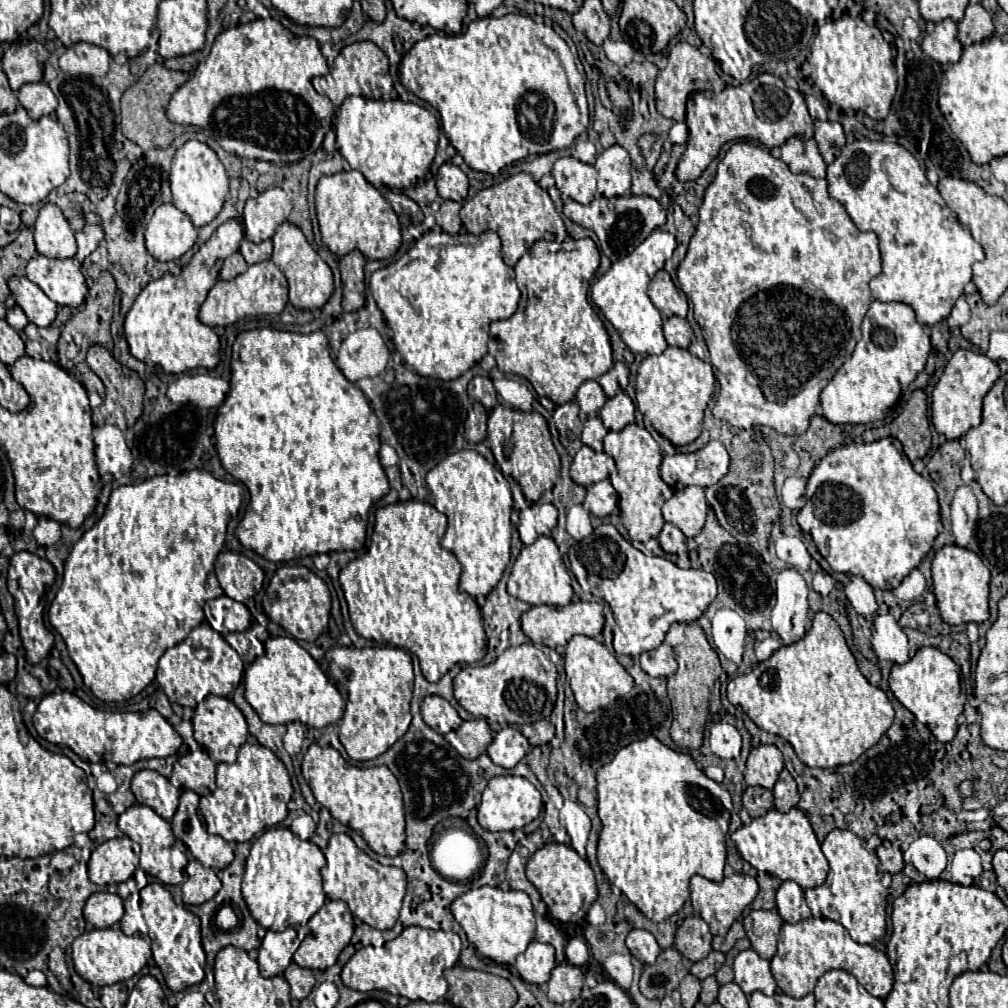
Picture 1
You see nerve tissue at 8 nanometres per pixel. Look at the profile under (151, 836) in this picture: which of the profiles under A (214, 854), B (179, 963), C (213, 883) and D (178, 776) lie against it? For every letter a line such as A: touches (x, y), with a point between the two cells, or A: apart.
A: touches (177, 839)
B: touches (161, 883)
C: touches (184, 871)
D: apart

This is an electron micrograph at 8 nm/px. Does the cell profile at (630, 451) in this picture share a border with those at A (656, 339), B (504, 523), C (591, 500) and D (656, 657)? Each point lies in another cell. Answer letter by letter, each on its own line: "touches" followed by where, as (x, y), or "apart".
A: apart
B: apart
C: touches (615, 491)
D: apart

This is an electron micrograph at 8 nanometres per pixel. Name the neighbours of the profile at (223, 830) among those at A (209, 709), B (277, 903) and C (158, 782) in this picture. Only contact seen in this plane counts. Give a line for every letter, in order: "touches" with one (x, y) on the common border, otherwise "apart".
A: touches (236, 754)
B: touches (265, 830)
C: apart

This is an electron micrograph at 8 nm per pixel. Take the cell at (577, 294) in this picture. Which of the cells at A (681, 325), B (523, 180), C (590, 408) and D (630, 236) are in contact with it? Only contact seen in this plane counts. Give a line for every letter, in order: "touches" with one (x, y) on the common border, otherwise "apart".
A: apart
B: touches (536, 241)
C: touches (582, 382)
D: touches (598, 245)

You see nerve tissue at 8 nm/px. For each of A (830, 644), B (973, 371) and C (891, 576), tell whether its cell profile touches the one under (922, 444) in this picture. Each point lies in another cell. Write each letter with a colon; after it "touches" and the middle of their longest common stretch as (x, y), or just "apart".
A: apart
B: touches (928, 408)
C: touches (901, 446)

